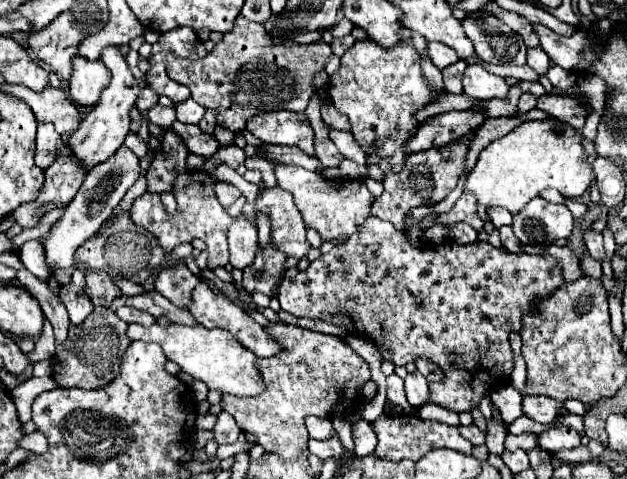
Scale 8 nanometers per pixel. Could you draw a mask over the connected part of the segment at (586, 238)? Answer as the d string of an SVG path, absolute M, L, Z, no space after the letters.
M587 228L583 232L583 242L585 242L585 246L587 246L587 250L589 250L589 254L593 258L603 260L603 256L605 256L605 252L603 252L603 236L599 232L595 232L593 228Z

